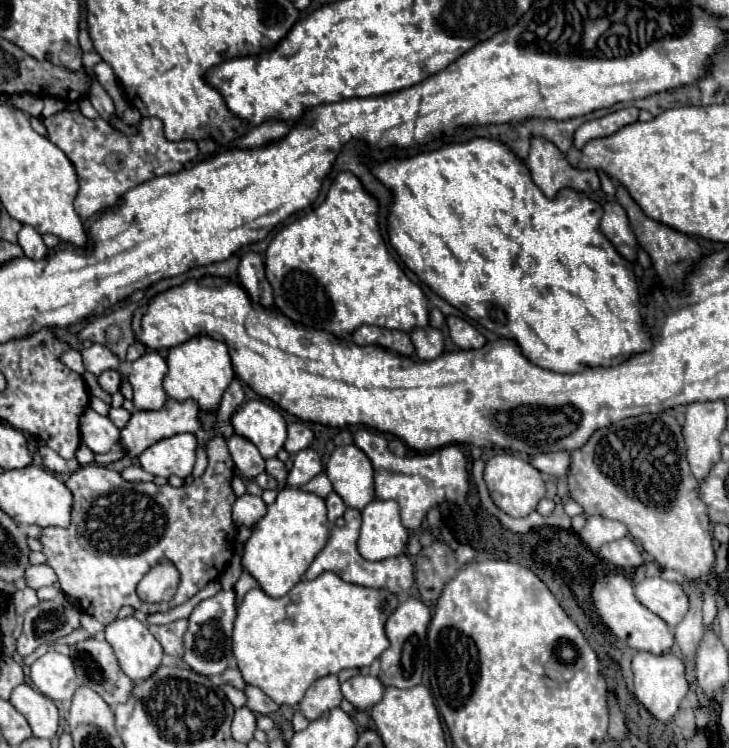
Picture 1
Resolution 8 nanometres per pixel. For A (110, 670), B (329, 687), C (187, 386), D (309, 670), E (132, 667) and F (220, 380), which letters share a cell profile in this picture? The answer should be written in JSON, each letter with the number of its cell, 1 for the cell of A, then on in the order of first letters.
{"A":1,"B":2,"C":3,"D":4,"E":5,"F":3}

